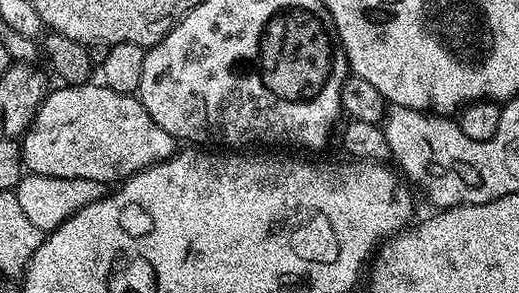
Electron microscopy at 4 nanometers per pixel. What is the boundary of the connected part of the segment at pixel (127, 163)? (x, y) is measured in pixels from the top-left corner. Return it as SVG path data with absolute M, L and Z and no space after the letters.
M87 82L47 91L20 147L27 173L88 178L110 186L174 155L176 140L150 117L137 95L125 96L101 82Z

